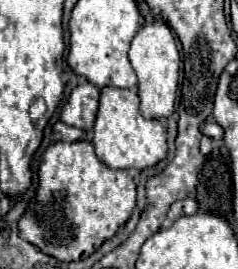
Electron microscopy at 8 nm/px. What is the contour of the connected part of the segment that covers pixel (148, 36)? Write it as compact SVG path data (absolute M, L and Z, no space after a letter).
M153 20L143 24L139 32L133 36L129 48L131 66L139 78L139 98L141 98L141 112L145 118L167 118L175 110L175 96L179 84L179 64L181 56L169 26L161 20Z

